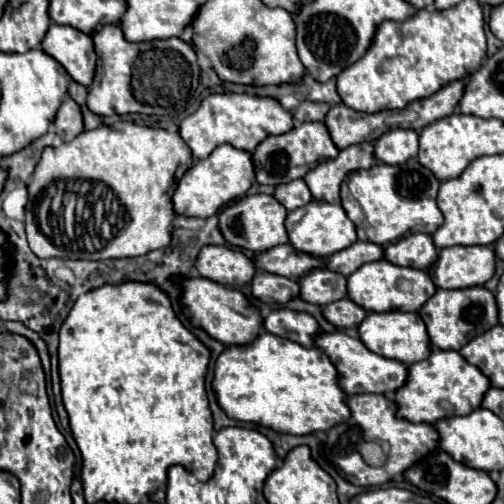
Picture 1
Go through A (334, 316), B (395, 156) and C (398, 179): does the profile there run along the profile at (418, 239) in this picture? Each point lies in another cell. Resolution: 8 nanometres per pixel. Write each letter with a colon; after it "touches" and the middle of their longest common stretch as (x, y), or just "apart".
A: apart
B: apart
C: touches (407, 234)

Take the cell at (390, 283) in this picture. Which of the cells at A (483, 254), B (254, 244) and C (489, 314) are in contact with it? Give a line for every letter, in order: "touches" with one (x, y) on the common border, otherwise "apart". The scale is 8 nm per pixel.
A: touches (431, 278)
B: apart
C: touches (426, 299)

